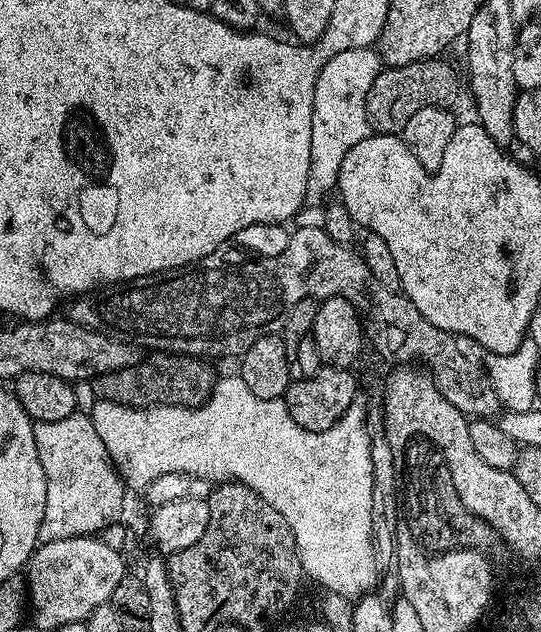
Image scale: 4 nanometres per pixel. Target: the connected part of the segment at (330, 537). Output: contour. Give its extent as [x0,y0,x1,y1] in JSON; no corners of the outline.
[91,375,379,599]

